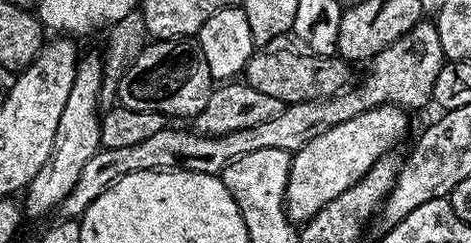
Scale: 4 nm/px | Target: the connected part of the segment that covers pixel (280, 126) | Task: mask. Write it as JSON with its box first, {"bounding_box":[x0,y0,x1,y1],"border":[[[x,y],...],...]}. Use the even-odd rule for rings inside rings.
{"bounding_box":[60,20,443,220],"border":[[[423,20],[404,36],[400,36],[400,40],[388,44],[384,52],[370,59],[370,71],[363,76],[359,86],[351,85],[332,98],[317,102],[289,103],[284,112],[280,112],[280,116],[252,128],[240,128],[240,132],[200,134],[193,128],[167,128],[140,140],[140,144],[131,144],[125,148],[99,148],[92,160],[84,164],[72,192],[64,196],[60,207],[61,217],[66,220],[81,219],[82,213],[92,204],[92,200],[96,200],[96,196],[100,196],[116,180],[129,174],[149,170],[187,170],[221,175],[229,162],[236,161],[240,156],[248,156],[248,152],[260,152],[260,148],[280,148],[291,152],[299,150],[304,148],[304,144],[308,144],[308,140],[320,136],[320,132],[328,132],[328,128],[344,124],[344,120],[352,120],[352,116],[360,116],[360,112],[368,112],[377,106],[400,106],[410,112],[415,112],[421,106],[429,107],[434,97],[436,76],[440,76],[443,61],[437,25],[433,21]]]}

